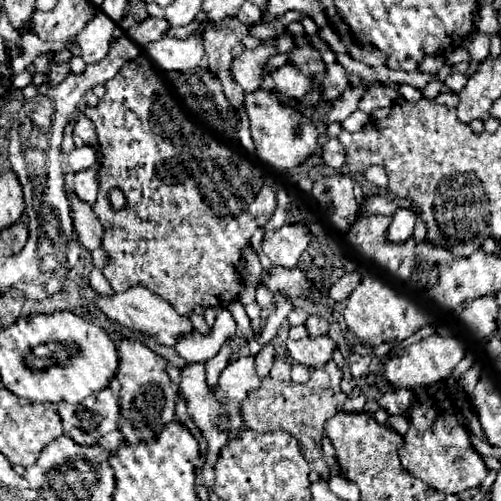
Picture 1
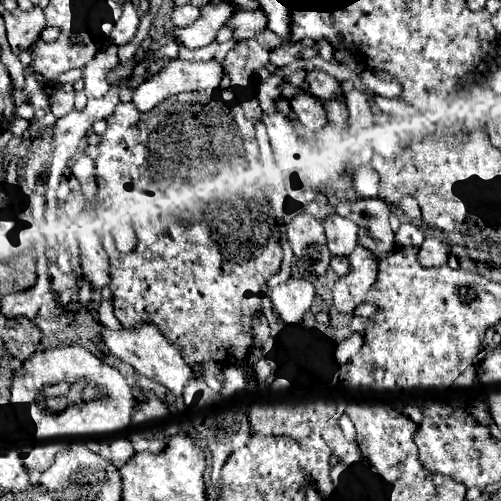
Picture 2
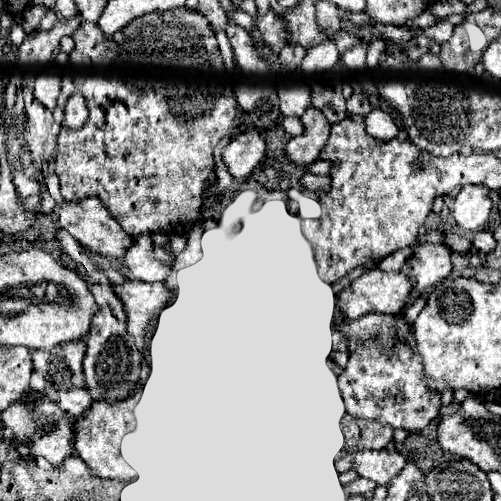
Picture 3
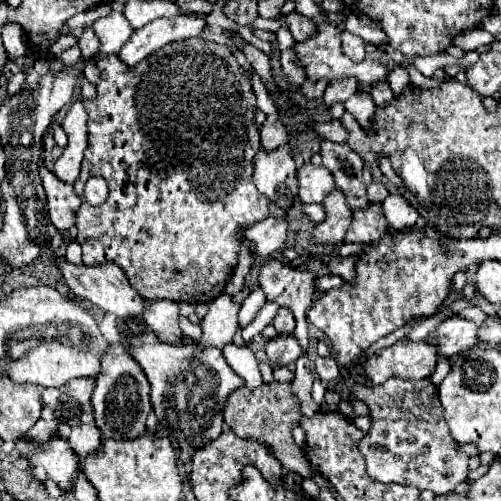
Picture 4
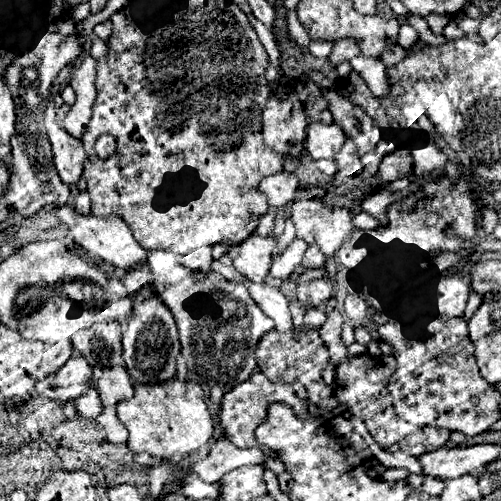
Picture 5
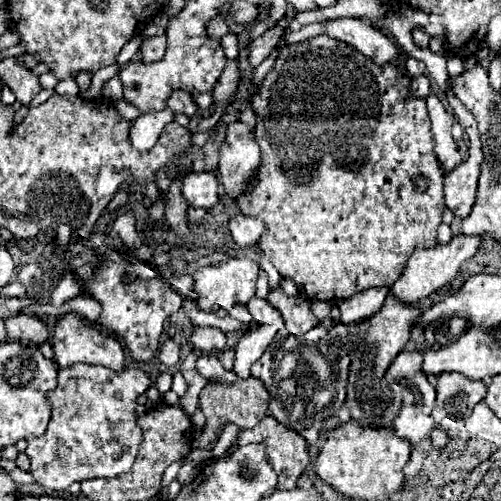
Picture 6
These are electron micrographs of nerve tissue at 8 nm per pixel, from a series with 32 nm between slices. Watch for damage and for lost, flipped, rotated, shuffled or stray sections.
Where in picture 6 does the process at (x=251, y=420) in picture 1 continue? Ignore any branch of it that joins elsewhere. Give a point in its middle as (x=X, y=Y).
(x=243, y=405)

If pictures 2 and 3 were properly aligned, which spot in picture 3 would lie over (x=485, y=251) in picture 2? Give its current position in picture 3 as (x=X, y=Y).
(x=436, y=124)

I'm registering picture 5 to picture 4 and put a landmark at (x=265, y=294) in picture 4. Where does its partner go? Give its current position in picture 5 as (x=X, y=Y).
(x=295, y=234)

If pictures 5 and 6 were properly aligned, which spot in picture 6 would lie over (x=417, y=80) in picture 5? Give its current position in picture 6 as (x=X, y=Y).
(x=106, y=132)

